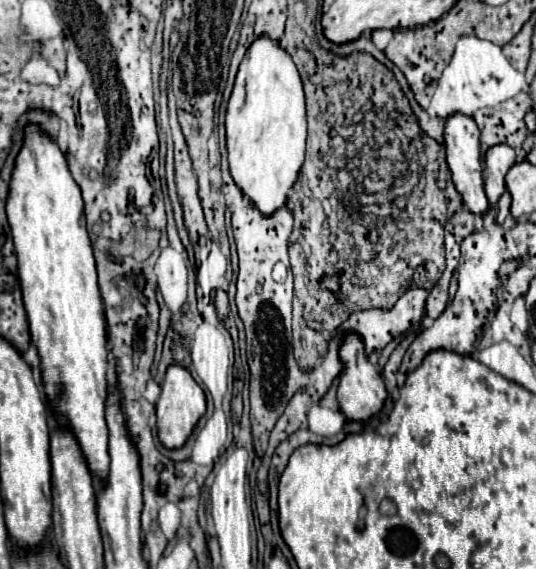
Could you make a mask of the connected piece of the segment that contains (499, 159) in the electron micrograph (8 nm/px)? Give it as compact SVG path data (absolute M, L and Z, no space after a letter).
M494 145L486 151L482 175L484 175L484 191L492 205L496 205L498 197L506 191L504 177L515 163L516 153L510 145Z

